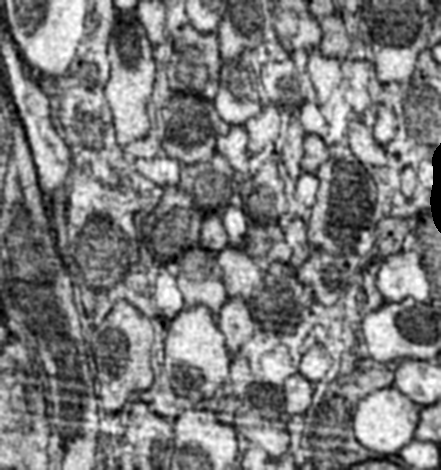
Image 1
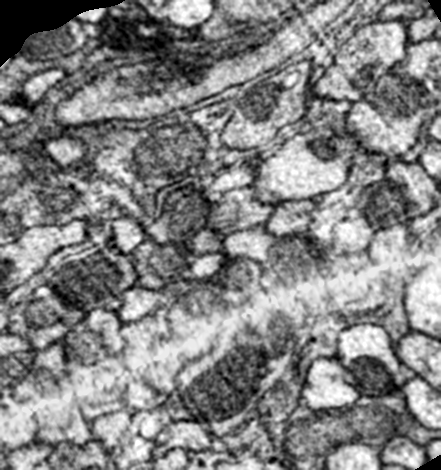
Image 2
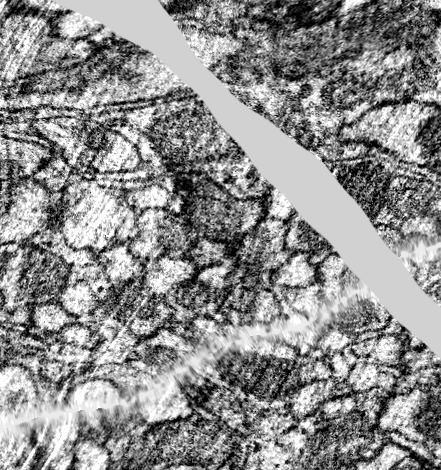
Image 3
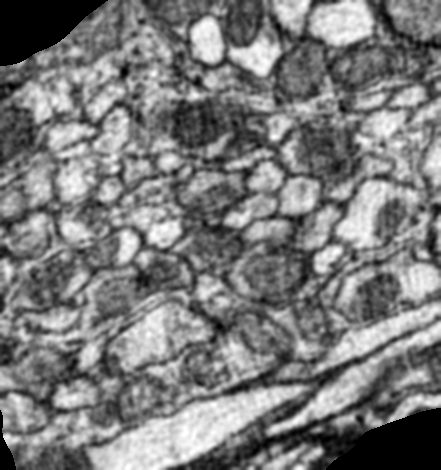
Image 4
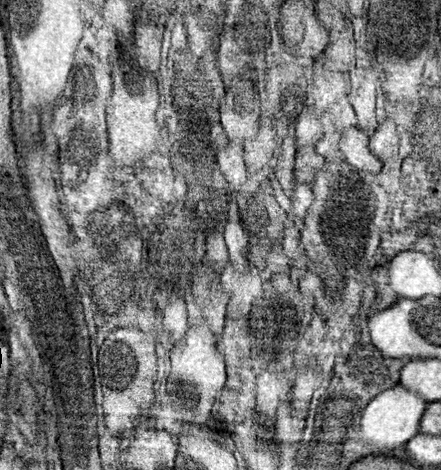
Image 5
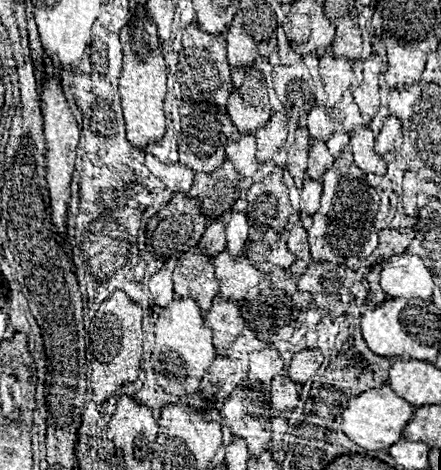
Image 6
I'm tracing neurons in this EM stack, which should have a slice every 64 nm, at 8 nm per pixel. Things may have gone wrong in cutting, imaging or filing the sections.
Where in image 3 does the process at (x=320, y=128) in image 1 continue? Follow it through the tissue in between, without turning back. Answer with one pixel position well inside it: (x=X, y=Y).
(x=332, y=342)

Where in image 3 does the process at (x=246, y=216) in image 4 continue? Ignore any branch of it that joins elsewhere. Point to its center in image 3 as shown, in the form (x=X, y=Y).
(x=219, y=277)

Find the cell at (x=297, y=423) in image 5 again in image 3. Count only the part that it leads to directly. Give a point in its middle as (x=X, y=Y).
(x=50, y=318)

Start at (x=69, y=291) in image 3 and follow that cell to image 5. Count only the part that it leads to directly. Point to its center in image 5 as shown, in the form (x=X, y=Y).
(x=272, y=392)

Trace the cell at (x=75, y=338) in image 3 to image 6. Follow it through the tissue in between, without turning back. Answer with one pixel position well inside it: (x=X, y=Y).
(x=305, y=363)

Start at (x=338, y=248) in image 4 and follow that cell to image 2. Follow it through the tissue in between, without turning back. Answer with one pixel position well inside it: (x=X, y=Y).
(x=228, y=181)

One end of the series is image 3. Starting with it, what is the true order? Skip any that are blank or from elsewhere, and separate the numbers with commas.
3, 2, 1, 6, 5, 4

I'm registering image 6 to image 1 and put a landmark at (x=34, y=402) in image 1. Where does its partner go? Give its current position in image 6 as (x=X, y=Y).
(x=26, y=381)

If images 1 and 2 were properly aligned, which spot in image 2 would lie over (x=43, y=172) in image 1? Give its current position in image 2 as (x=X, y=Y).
(x=77, y=136)

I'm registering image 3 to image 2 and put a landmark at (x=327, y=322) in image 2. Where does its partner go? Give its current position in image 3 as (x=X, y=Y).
(x=114, y=366)

